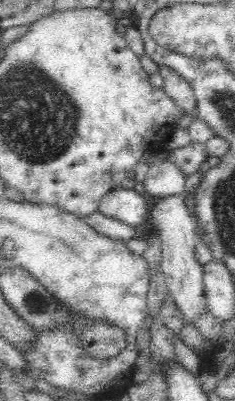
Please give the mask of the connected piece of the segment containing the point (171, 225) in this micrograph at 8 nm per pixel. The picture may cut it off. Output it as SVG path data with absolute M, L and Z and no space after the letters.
M184 194L156 198L149 210L152 225L157 227L162 240L162 271L168 288L168 295L182 312L182 323L195 327L195 323L206 317L209 312L205 298L203 282L203 265L194 255L194 247L198 242L194 232L194 219L186 210Z

